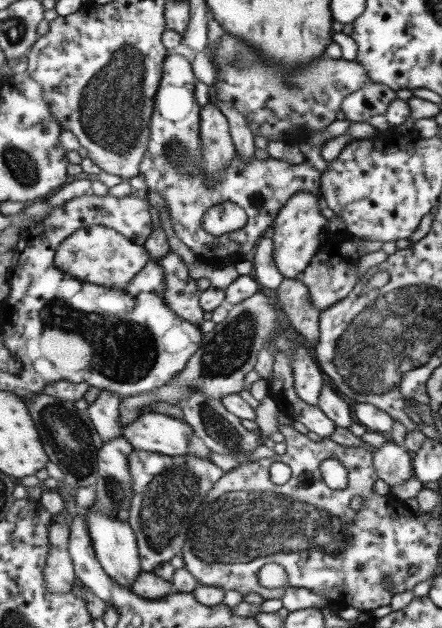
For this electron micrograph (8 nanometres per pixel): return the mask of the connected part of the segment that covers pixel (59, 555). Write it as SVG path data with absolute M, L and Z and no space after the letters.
M51 547L45 567L45 584L49 593L70 594L77 587L77 575L71 553L67 549Z

